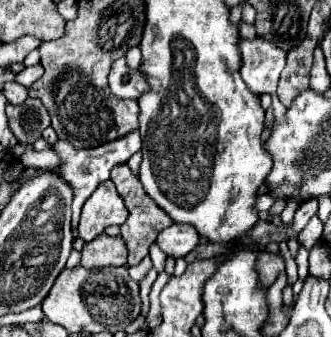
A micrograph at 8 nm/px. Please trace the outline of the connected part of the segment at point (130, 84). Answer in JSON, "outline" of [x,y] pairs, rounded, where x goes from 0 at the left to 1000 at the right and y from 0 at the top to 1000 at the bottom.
{"outline":[[[375,172],[338,190],[326,237],[332,237],[338,279],[356,291],[423,291],[435,273],[453,267],[447,237],[423,214],[387,202]]]}

